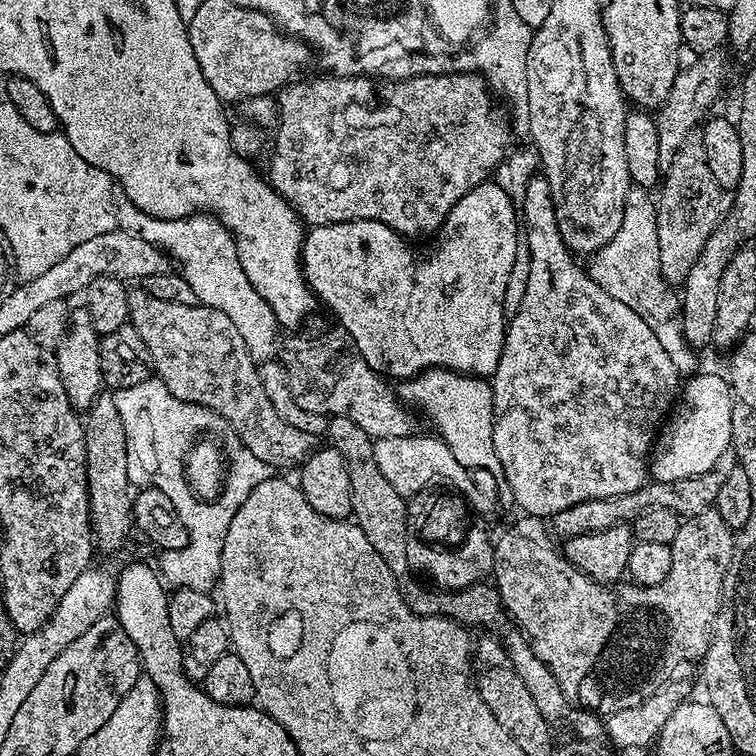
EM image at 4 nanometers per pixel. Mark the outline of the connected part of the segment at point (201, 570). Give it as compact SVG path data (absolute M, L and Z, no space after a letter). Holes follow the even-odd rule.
M159 379L138 382L138 386L115 389L118 414L122 414L122 426L126 426L126 466L133 485L151 485L162 490L174 506L178 518L188 531L188 544L182 550L160 552L158 571L173 589L193 588L208 592L219 581L222 542L226 542L226 530L230 530L230 518L238 514L238 506L250 498L250 490L258 482L273 479L274 469L262 462L229 430L228 424L217 412L211 412L197 404L182 404L171 396ZM206 432L225 432L223 455L227 460L227 476L220 496L211 502L200 500L192 492L184 476L185 455Z

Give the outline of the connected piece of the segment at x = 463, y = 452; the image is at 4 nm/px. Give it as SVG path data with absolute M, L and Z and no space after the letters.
M429 368L426 372L419 372L417 376L409 376L401 379L398 384L398 395L403 403L411 406L417 413L424 412L425 418L437 428L433 429L438 433L440 439L445 440L445 442L450 446L454 458L458 458L458 462L462 462L462 466L466 466L473 470L487 470L493 474L500 472L498 454L494 454L494 426L492 425L492 423L496 421L496 403L492 397L492 385L487 379L465 376L464 373L452 372L449 368Z

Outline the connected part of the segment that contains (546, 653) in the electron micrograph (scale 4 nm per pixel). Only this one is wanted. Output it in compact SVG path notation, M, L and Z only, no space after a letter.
M716 507L681 523L678 538L671 544L670 574L658 586L645 588L631 582L599 584L568 561L557 537L541 517L524 514L519 518L495 541L494 586L505 613L520 623L519 631L527 636L540 661L554 674L564 695L575 703L577 700L581 709L606 718L618 710L639 708L646 698L669 683L668 675L679 664L687 660L703 661L712 644L724 579L736 549L734 530L726 526Z

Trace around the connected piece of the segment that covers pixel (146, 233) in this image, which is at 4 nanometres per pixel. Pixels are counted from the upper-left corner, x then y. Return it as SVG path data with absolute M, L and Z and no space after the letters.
M117 191L115 199L118 228L152 243L171 257L180 275L186 278L186 282L190 282L194 294L198 294L200 303L214 310L222 310L222 314L234 322L238 334L242 334L242 342L246 342L250 358L257 365L275 361L282 347L282 329L266 298L262 298L262 294L250 286L250 278L246 278L242 262L238 262L238 246L232 231L222 226L222 222L215 216L197 214L184 216L180 220L163 220L138 210L138 206L134 206L134 202L130 202L124 192Z

